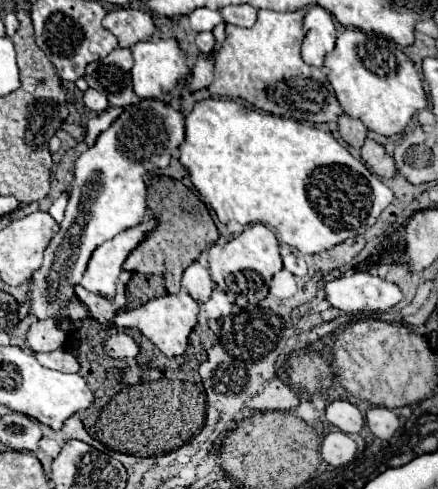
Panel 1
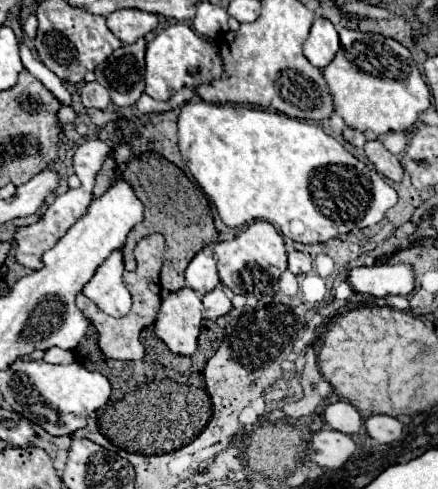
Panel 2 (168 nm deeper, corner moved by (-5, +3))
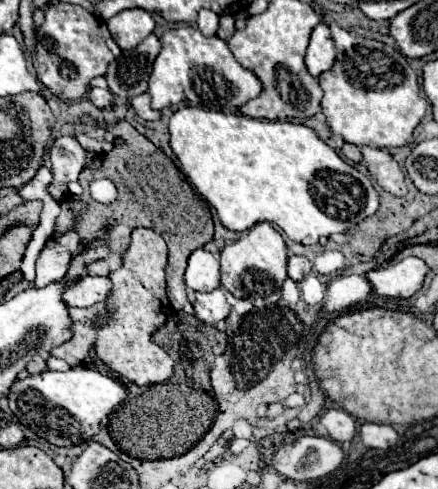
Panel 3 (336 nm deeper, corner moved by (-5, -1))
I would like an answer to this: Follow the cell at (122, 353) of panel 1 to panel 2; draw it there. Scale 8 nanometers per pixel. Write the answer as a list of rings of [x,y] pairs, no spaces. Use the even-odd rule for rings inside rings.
[[[151,234],[147,238],[143,238],[137,248],[135,248],[135,260],[137,260],[137,270],[126,271],[123,273],[123,280],[127,290],[133,296],[133,306],[131,312],[123,318],[111,318],[107,316],[103,310],[99,310],[99,306],[95,306],[95,302],[87,300],[83,294],[77,294],[77,306],[79,310],[91,320],[91,324],[97,328],[99,332],[99,346],[103,350],[103,354],[107,358],[115,358],[115,360],[143,360],[145,356],[145,348],[139,342],[139,334],[145,326],[153,324],[155,314],[161,306],[161,298],[159,298],[159,270],[165,258],[165,240],[161,234]]]

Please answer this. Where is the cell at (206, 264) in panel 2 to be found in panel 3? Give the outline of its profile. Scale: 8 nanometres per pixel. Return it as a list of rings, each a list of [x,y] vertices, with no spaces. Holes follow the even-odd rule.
[[[197,248],[189,256],[185,284],[195,292],[211,292],[219,288],[219,256],[207,252],[205,248]]]

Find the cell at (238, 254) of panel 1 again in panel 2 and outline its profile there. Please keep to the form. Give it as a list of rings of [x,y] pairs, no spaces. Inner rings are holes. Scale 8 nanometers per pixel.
[[[253,222],[233,240],[215,244],[215,258],[221,282],[235,294],[253,294],[257,298],[277,292],[279,276],[287,270],[287,252],[281,234],[269,222]]]

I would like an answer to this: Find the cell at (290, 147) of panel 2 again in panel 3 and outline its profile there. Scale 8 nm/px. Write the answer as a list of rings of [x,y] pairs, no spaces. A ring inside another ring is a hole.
[[[185,106],[173,112],[169,120],[171,150],[181,162],[181,172],[197,188],[197,192],[215,208],[221,224],[233,232],[245,232],[257,222],[273,222],[299,244],[317,244],[319,238],[335,232],[347,232],[361,220],[375,214],[379,196],[369,180],[345,160],[337,156],[317,134],[293,122],[257,120],[243,114],[225,114],[219,110],[203,110]]]

